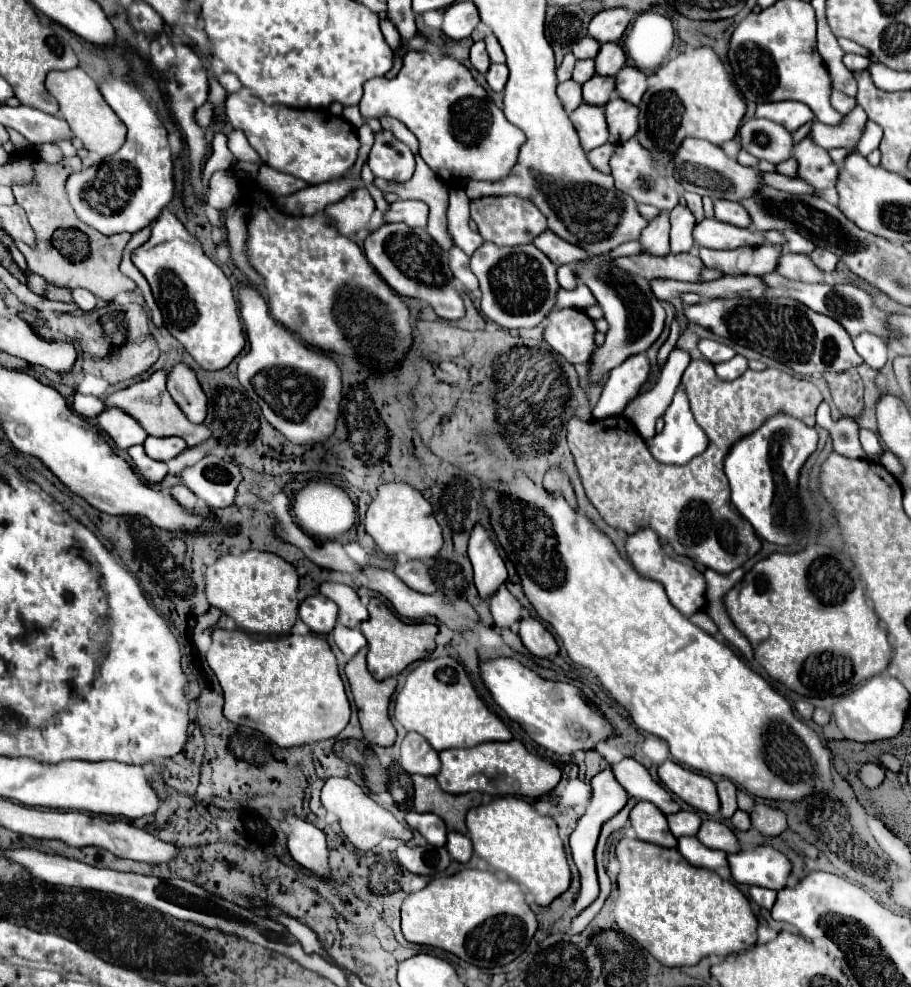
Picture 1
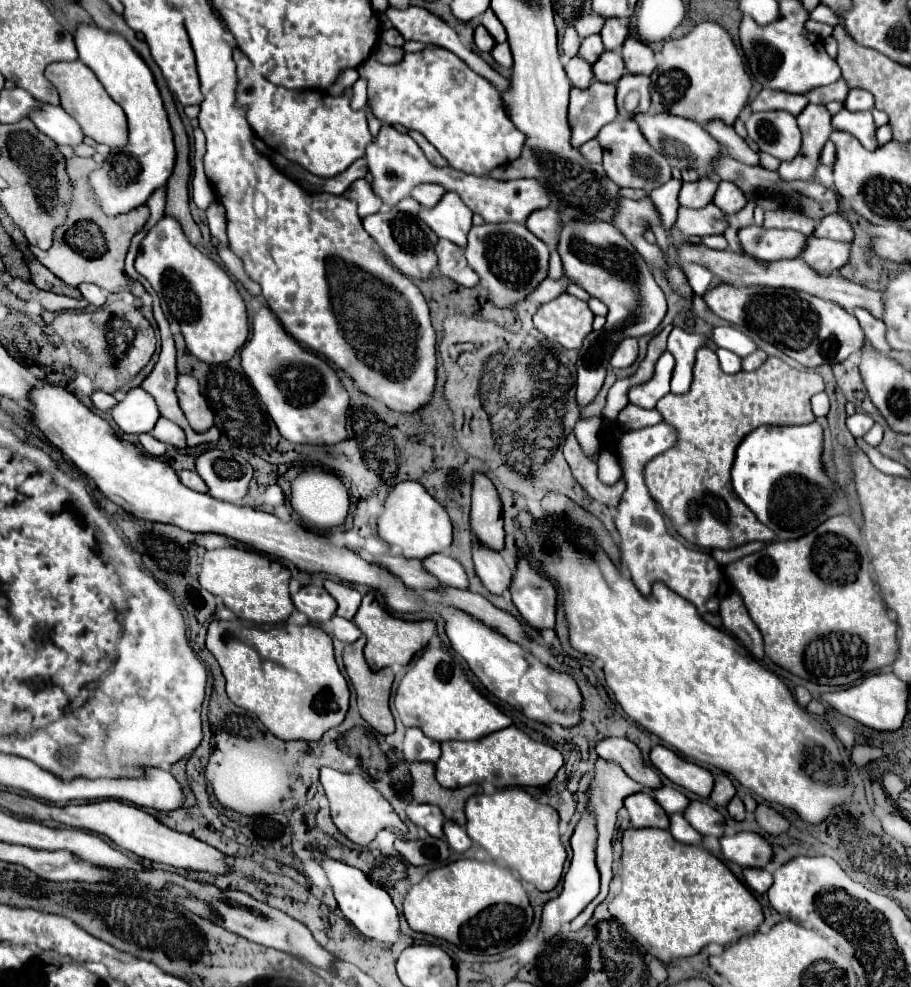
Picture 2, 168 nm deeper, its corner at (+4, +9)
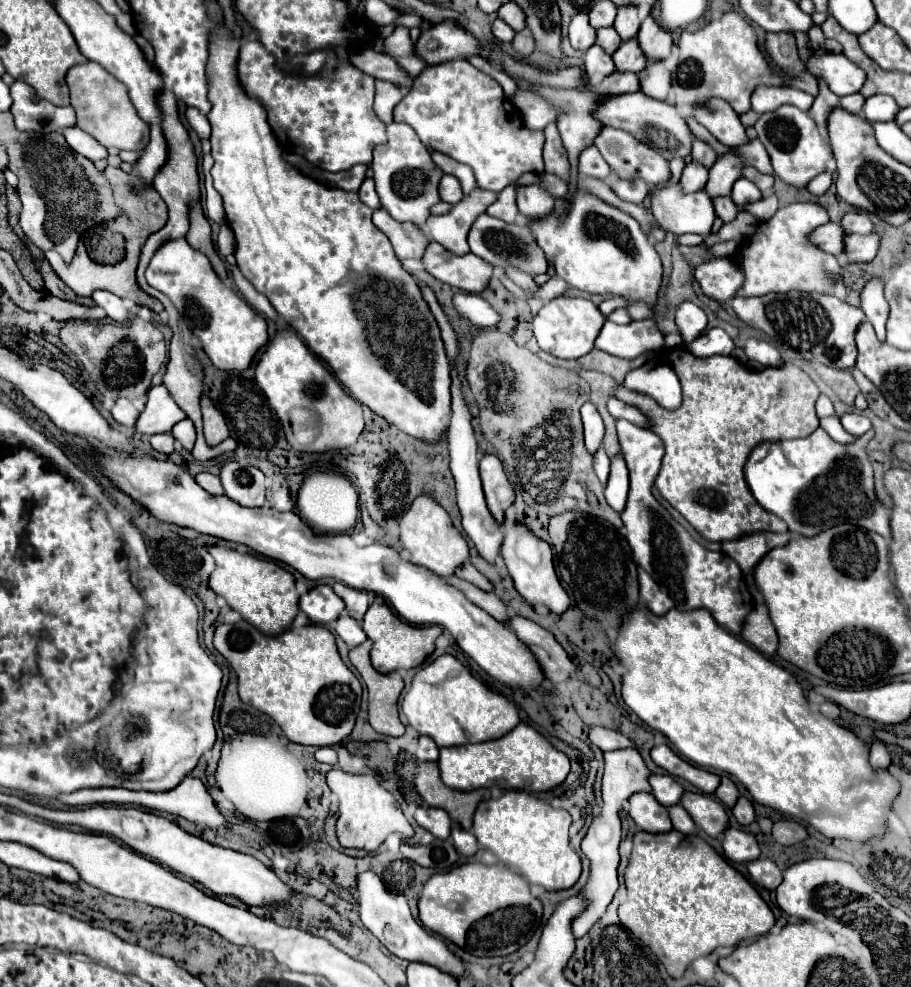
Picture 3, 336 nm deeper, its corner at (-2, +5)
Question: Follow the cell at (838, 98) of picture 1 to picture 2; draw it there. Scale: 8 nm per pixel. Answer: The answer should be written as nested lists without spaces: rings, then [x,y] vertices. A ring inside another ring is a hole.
[[[850,90],[848,98],[844,100],[844,106],[852,112],[862,112],[862,110],[872,110],[874,108],[874,96],[866,90]]]

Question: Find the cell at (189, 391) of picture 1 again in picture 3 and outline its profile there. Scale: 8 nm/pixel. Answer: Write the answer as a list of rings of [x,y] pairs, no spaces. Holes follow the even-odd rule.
[[[204,394],[200,398],[200,408],[202,408],[202,422],[204,422],[204,438],[208,446],[216,446],[222,440],[228,438],[228,426],[224,416],[214,408],[212,400]]]

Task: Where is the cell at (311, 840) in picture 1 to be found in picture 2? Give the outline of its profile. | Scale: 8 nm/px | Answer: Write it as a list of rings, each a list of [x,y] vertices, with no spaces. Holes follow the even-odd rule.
[[[318,850],[314,854],[314,860],[320,862],[320,866],[324,868],[332,888],[334,888],[334,896],[338,900],[338,906],[342,910],[342,914],[368,938],[372,940],[378,940],[378,942],[384,942],[388,946],[396,944],[400,938],[402,938],[402,932],[400,932],[400,920],[398,920],[398,910],[390,898],[390,894],[372,884],[366,874],[358,868],[352,868],[352,866],[346,866],[342,862],[336,862],[336,860],[330,860],[326,856],[322,856]]]

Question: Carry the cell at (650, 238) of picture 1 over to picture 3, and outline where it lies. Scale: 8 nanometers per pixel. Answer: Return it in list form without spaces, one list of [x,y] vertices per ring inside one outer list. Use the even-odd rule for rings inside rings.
[[[686,164],[682,176],[680,176],[680,188],[684,188],[684,192],[698,192],[704,188],[708,180],[708,170],[700,164]]]

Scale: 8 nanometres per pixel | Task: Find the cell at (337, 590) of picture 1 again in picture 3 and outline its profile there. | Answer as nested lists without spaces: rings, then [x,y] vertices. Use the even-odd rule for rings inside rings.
[[[336,582],[336,584],[332,586],[332,590],[336,592],[336,596],[340,596],[340,598],[344,600],[348,616],[352,616],[354,620],[362,622],[362,616],[366,614],[368,606],[370,606],[370,596],[368,596],[368,592],[348,588],[346,584],[340,584],[340,582]]]

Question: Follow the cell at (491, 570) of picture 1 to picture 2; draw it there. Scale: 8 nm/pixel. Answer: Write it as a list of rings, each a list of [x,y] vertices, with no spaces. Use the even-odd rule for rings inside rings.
[[[474,474],[472,490],[472,532],[478,532],[490,548],[504,546],[504,520],[502,520],[502,502],[494,482],[484,474]]]

